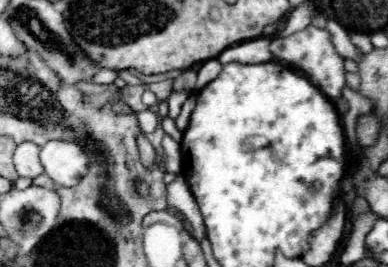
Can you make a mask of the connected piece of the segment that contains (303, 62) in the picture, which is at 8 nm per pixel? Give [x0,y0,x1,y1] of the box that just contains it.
[272,25,346,101]

